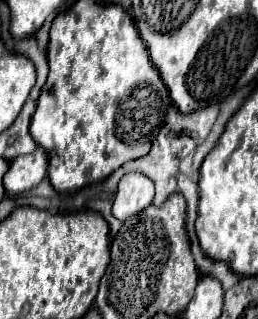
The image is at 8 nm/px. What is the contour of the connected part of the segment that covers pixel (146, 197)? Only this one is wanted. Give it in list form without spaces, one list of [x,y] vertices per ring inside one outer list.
[[[126,173],[120,179],[114,203],[112,203],[112,215],[120,221],[126,221],[128,217],[136,215],[144,207],[152,203],[154,197],[154,183],[144,177],[142,173]]]

